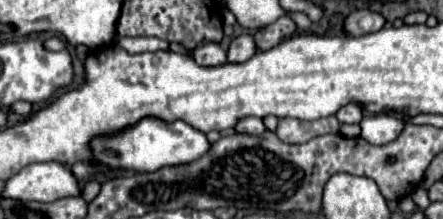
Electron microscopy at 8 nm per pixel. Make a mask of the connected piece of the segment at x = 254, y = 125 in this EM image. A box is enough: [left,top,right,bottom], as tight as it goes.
[234,116,264,134]

